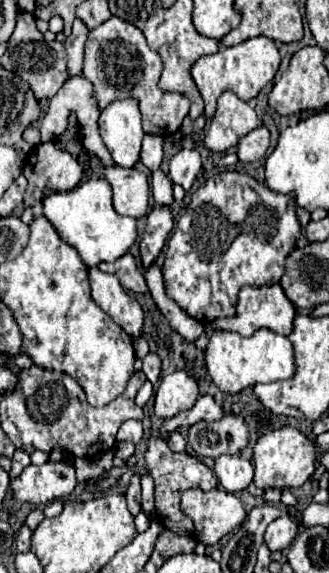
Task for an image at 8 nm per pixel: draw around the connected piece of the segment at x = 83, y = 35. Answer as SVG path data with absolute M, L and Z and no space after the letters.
M75 18L73 32L65 40L69 74L75 74L75 72L81 72L83 70L83 44L87 40L87 34L89 34L89 28L83 24L81 18Z

